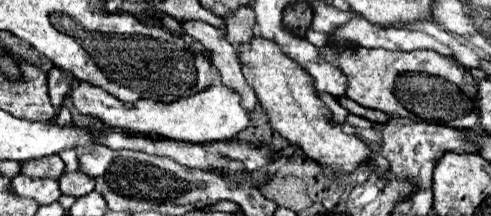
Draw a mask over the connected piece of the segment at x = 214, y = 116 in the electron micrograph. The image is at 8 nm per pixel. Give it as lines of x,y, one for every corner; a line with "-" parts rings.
78,82
68,96
80,114
90,116
102,124
130,130
130,132
166,136
180,142
204,144
204,142
230,140
238,132
242,132
250,122
248,112
240,106
240,96
224,88
224,84
216,84
212,88
194,92
188,98
178,98
174,102
156,102
156,100
140,100
140,98
136,102
122,102
112,94
108,94
106,90
92,86
88,82

